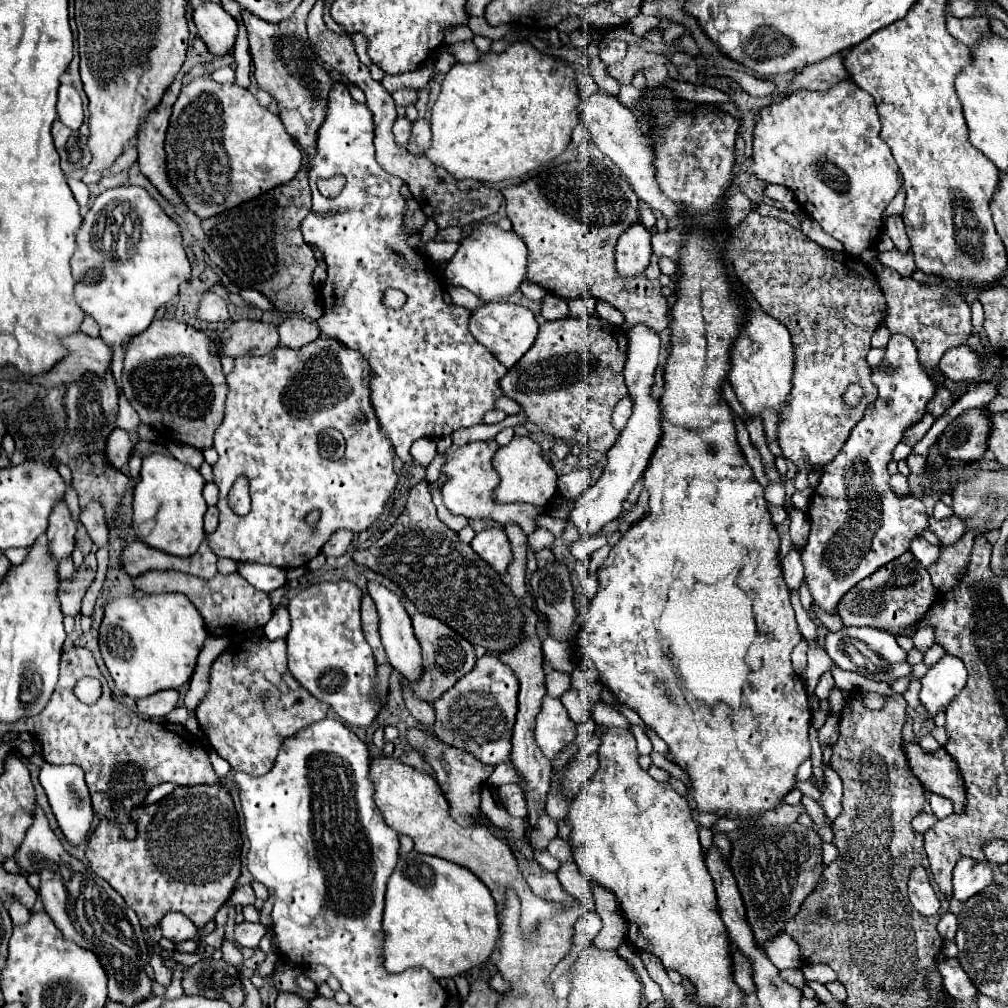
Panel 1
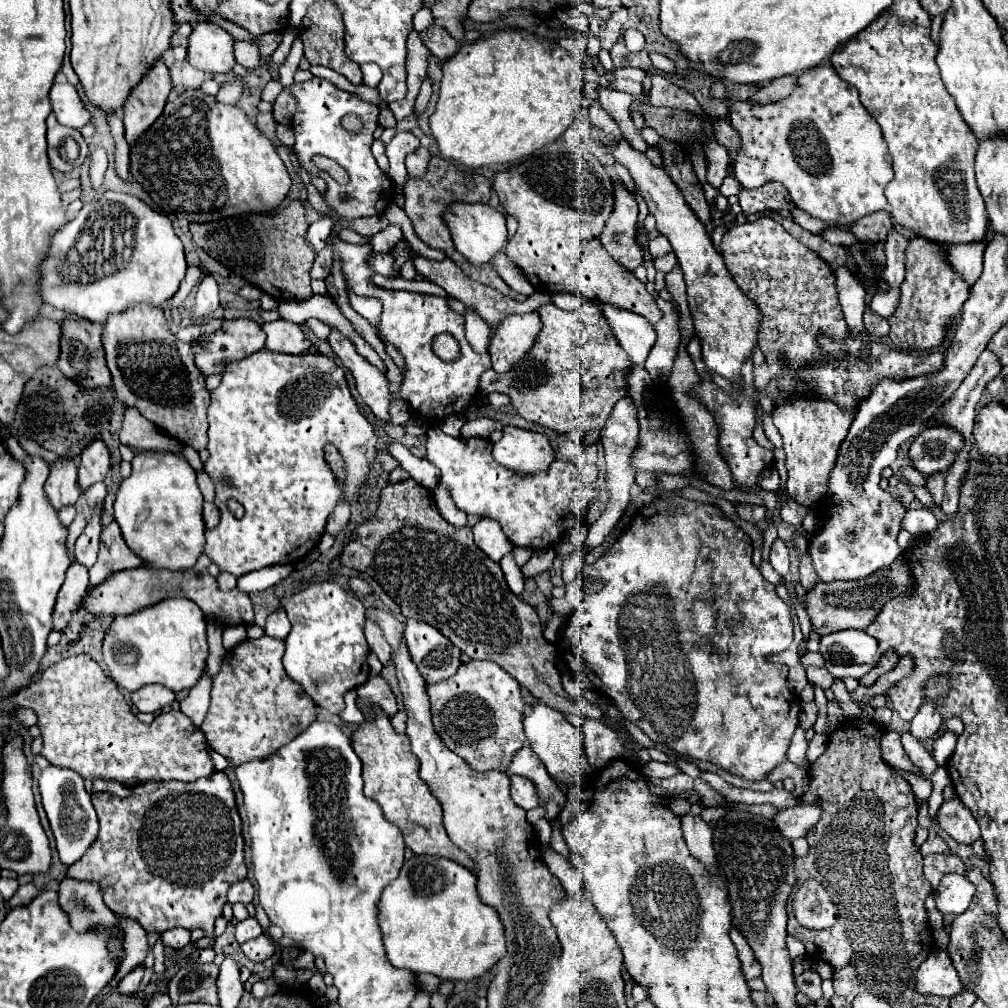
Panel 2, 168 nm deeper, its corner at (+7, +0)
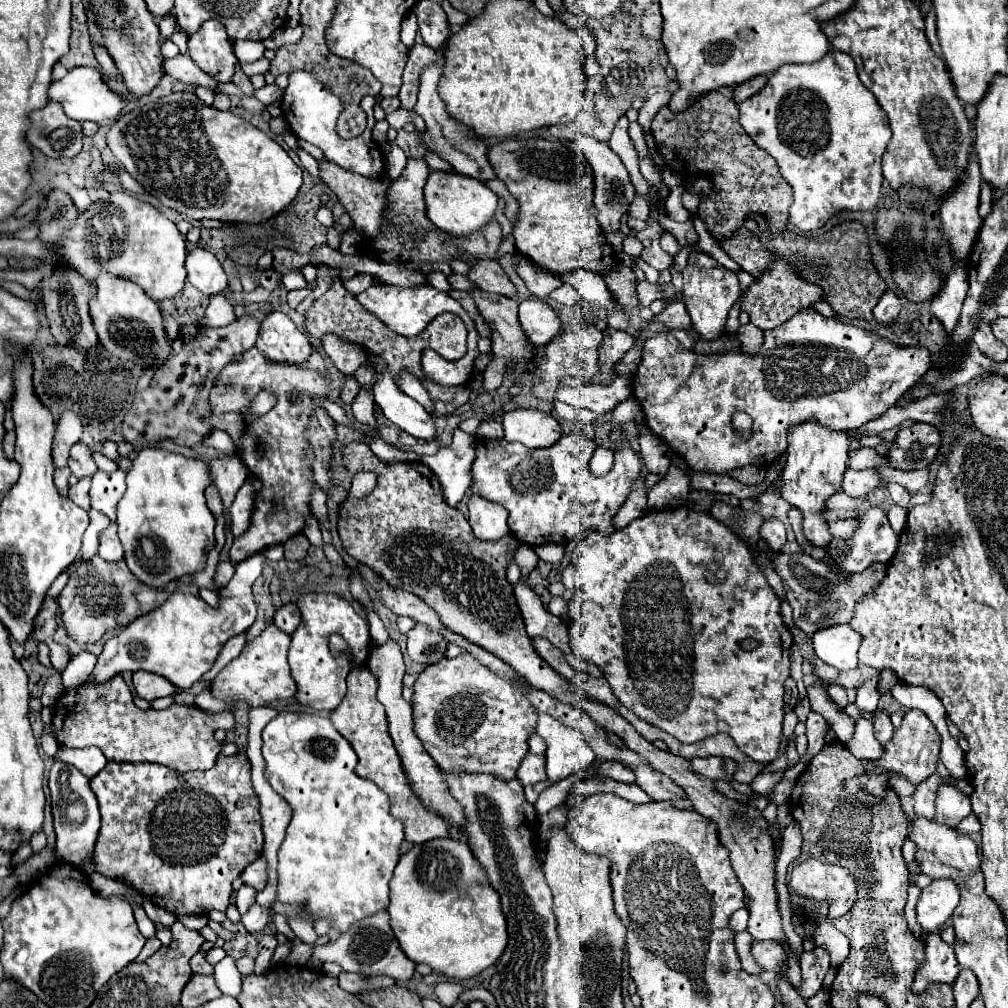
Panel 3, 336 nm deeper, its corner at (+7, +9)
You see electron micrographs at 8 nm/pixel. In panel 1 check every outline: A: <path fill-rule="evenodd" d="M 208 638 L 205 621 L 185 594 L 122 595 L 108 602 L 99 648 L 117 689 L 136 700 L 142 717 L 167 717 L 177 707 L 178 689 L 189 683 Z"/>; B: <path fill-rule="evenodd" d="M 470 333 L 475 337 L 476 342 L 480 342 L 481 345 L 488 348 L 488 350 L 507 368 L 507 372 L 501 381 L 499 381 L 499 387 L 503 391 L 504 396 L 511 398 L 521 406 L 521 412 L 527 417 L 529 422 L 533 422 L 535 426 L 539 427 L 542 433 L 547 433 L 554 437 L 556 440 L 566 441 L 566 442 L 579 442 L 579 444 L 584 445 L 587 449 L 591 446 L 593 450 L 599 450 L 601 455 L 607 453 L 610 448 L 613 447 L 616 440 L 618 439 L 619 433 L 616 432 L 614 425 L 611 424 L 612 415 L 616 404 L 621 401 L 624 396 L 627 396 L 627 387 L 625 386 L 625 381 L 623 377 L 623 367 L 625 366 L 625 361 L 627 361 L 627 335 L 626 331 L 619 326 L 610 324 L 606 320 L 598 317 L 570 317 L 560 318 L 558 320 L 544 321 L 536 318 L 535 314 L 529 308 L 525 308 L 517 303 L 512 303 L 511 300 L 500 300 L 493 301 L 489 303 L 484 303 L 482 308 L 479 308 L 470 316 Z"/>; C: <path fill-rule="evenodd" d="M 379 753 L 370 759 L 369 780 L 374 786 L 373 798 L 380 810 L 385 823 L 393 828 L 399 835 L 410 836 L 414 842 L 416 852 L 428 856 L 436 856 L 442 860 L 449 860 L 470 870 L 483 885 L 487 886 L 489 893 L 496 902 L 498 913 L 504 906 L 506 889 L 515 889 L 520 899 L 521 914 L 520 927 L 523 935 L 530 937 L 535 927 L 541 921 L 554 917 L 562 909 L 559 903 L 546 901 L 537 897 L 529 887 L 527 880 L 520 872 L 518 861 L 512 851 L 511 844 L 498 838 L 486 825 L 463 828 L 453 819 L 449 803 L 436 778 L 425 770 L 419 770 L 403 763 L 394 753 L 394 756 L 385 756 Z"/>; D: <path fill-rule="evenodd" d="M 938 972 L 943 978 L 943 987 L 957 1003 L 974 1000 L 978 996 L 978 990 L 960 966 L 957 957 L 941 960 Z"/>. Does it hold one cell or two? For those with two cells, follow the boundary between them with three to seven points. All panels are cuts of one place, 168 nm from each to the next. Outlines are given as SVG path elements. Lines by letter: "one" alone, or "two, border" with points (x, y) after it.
A: two, border (177, 690), (174, 688), (160, 689), (136, 701)
B: two, border (541, 320), (533, 343), (511, 367), (507, 368)
C: one
D: one

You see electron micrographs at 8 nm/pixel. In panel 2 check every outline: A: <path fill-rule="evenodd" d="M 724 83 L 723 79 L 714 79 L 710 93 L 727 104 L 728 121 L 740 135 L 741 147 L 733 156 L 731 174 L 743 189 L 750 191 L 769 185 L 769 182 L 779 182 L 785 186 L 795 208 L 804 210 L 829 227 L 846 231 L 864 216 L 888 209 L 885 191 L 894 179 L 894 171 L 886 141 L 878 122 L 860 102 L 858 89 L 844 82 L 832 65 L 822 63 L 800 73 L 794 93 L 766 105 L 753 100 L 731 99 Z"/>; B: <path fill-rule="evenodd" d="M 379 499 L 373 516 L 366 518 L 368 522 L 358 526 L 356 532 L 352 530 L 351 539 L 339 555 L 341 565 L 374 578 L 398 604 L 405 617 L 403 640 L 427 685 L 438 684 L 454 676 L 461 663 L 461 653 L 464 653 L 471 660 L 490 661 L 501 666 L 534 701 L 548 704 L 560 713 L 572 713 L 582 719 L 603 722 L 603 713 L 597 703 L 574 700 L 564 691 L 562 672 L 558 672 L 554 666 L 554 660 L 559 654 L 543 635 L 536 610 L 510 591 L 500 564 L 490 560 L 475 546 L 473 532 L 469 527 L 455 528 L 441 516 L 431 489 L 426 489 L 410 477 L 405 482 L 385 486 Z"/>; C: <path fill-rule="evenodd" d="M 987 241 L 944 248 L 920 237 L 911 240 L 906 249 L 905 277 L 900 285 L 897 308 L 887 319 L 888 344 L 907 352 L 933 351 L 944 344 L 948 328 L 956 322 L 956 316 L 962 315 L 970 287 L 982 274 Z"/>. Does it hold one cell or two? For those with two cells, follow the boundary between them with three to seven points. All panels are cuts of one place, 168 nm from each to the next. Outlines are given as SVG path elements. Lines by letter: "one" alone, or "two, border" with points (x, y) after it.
A: one
B: two, border (405, 619), (411, 617), (428, 623), (447, 637), (461, 652)
C: two, border (944, 248), (945, 260), (969, 288)

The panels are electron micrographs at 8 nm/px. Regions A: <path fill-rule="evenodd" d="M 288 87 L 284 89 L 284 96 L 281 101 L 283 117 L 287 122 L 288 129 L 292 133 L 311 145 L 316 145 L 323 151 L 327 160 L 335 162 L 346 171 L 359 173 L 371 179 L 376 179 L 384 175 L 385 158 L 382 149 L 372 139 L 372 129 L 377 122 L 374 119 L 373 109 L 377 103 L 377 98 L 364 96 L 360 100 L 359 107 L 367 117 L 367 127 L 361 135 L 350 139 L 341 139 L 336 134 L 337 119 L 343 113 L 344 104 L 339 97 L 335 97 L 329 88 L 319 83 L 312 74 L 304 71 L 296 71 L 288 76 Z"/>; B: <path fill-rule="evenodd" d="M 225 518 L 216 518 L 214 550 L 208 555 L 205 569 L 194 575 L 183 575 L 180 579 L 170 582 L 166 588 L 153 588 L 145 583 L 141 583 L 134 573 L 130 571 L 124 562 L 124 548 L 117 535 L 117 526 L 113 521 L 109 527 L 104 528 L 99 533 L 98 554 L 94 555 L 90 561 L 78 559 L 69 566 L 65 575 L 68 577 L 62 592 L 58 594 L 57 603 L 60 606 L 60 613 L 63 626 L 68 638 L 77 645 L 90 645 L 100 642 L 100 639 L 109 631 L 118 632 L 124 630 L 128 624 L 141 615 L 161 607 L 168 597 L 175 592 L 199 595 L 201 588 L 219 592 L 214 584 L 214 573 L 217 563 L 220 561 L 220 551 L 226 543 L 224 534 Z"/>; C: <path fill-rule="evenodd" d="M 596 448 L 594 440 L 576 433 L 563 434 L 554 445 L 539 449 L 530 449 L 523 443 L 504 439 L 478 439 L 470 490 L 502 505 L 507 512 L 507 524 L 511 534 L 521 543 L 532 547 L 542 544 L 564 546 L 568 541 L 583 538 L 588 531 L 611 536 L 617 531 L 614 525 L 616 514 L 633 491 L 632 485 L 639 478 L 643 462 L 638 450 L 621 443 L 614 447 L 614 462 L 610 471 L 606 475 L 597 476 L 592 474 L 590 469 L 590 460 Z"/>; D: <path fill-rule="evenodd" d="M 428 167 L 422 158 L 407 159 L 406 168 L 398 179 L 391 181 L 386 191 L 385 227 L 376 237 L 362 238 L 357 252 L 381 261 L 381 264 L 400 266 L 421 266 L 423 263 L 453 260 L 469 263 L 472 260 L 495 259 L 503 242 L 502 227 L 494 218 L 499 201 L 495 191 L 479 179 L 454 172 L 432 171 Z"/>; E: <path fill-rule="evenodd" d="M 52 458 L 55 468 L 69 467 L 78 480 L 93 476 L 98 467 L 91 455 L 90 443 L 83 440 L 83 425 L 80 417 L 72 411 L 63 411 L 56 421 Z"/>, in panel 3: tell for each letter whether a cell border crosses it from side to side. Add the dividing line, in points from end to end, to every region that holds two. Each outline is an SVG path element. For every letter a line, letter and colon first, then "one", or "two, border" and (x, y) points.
A: one
B: two, border (97, 554), (109, 561), (122, 559)
C: one
D: two, border (431, 170), (425, 178), (422, 196), (425, 215), (438, 228), (461, 235), (494, 220)
E: two, border (83, 440), (76, 442), (69, 449), (67, 466)

